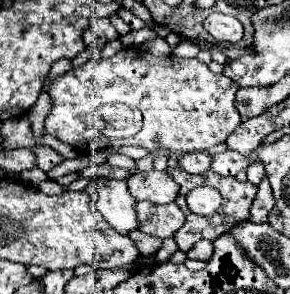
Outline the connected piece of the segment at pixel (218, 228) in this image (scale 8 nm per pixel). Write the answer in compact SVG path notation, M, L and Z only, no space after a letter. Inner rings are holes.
M167 169L167 171L169 171L169 175L173 177L173 181L179 183L179 187L181 187L181 189L179 189L179 195L177 195L177 203L179 203L179 207L183 209L183 213L185 213L185 217L187 217L185 225L183 225L183 227L177 231L177 235L175 235L175 241L177 241L177 245L179 245L181 251L189 251L189 249L193 247L193 243L197 243L199 239L215 241L219 235L229 233L239 221L247 221L247 219L249 219L249 207L251 207L251 201L255 199L255 193L257 193L257 187L255 187L253 183L249 183L249 181L241 183L241 181L237 181L235 177L223 177L223 175L213 173L213 171L201 173L201 175L191 175L191 173L183 171L183 169ZM201 185L211 185L211 187L215 187L215 189L223 195L221 207L219 207L213 215L209 215L209 217L195 215L193 211L189 211L189 207L187 207L187 203L185 203L185 195L187 195L191 189L201 187Z

